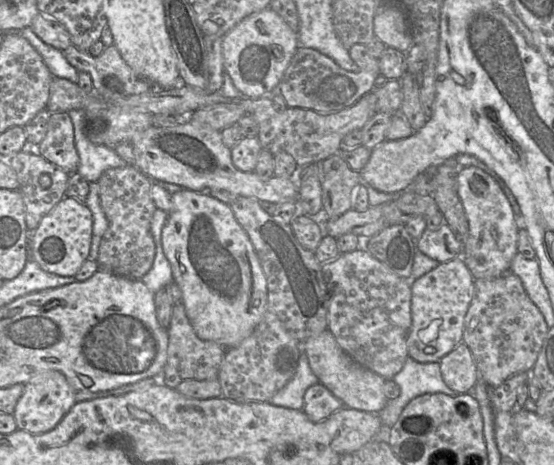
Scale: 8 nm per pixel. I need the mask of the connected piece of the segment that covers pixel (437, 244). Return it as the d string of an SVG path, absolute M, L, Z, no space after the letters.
M445 222L435 230L426 228L416 240L416 248L439 263L462 257L463 254L463 245Z

